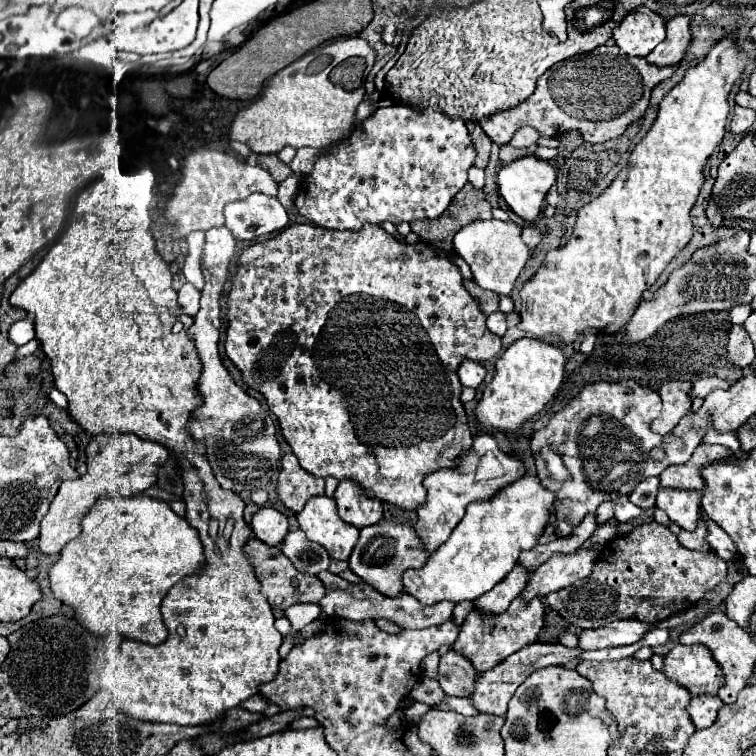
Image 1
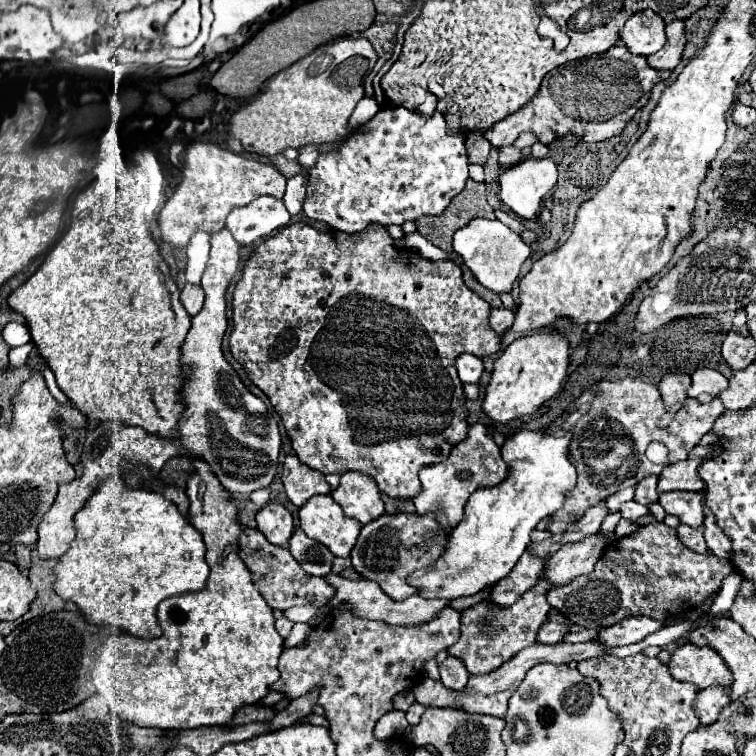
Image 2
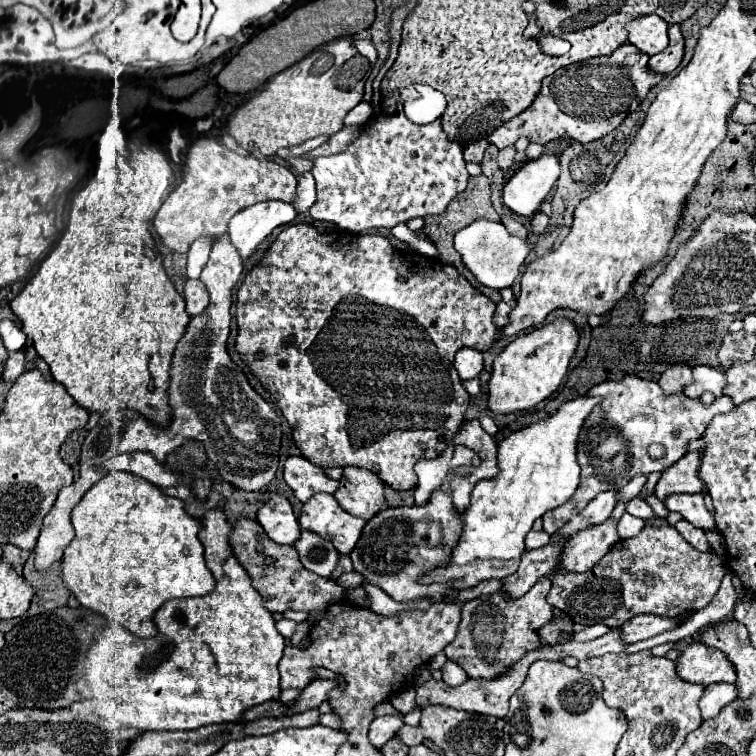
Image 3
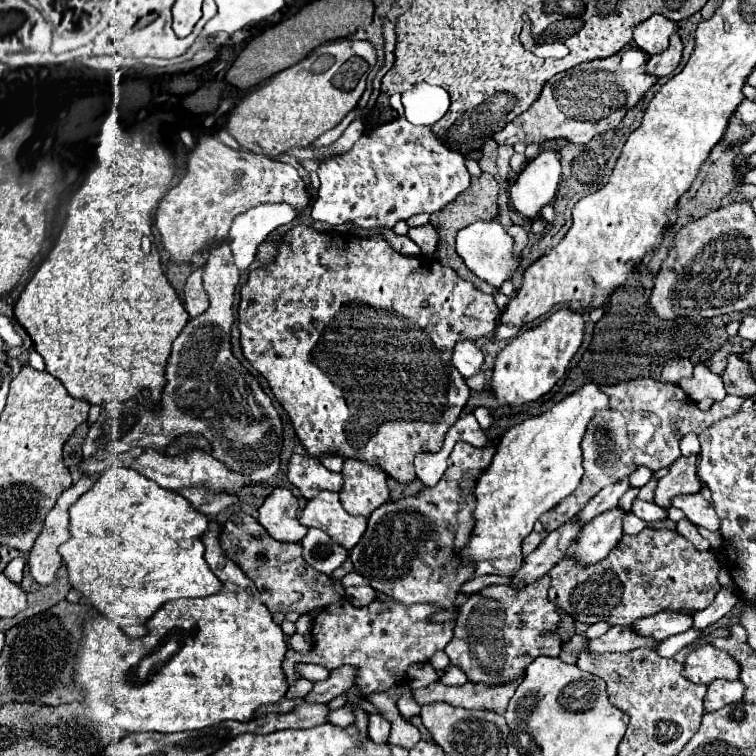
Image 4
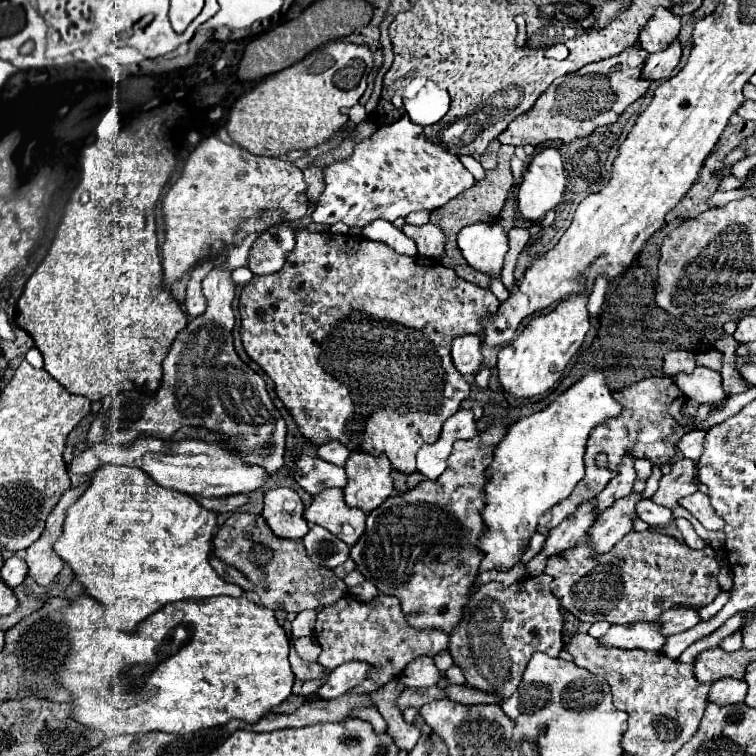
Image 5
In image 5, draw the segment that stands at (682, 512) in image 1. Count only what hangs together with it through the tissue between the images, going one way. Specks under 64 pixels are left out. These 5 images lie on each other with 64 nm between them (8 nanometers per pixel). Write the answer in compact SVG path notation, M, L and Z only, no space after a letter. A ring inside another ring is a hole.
M700 490L690 494L690 496L684 496L678 500L682 508L686 508L706 530L722 530L724 526L724 520L716 514L716 510L712 508L710 504L710 498L706 494L702 494Z

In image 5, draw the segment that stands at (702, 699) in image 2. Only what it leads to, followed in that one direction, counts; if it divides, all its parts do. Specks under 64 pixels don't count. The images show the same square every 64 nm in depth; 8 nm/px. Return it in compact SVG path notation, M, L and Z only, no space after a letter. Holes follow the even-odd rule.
M722 678L712 682L712 688L708 692L708 702L714 702L718 706L726 704L740 704L746 698L748 686L744 686L744 680L734 680L734 678Z

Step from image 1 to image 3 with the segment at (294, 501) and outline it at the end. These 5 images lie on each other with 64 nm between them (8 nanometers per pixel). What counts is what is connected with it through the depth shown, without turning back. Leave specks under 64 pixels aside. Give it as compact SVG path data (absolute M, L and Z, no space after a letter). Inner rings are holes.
M290 456L286 460L284 480L300 502L306 502L308 498L312 498L318 492L334 494L338 488L336 480L330 480L324 470L320 470L316 464L308 462L302 456Z

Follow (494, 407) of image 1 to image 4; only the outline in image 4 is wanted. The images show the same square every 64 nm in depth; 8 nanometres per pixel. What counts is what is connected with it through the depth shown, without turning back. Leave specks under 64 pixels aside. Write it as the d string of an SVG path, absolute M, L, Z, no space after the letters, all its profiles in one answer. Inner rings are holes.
M558 310L540 326L516 336L494 362L492 392L500 406L520 406L548 394L564 376L572 356L582 344L584 318L572 310Z

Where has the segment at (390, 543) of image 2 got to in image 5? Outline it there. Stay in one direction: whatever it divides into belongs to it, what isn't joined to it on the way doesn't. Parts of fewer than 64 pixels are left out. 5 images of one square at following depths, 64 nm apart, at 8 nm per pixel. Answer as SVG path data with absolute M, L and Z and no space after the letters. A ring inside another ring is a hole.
M494 422L486 432L478 432L478 438L474 440L458 440L448 458L448 468L444 474L436 482L424 480L414 490L390 496L384 504L372 510L368 514L366 532L350 550L350 558L356 562L356 570L382 594L396 596L404 614L408 616L408 622L412 622L416 628L442 628L452 632L460 622L464 602L468 602L468 594L484 556L474 548L474 544L484 532L480 506L484 506L486 498L486 468L492 464L494 448L500 444L504 434L506 428L500 422Z

